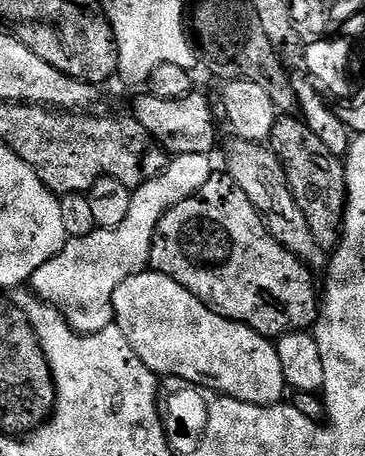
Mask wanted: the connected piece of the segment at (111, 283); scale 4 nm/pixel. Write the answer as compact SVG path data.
M176 154L153 180L134 187L129 216L112 230L96 229L84 238L70 239L53 260L33 272L30 289L48 302L78 334L96 334L109 328L115 320L113 292L129 276L144 273L151 260L151 245L161 216L171 206L181 204L197 193L211 178L212 159L205 154Z

